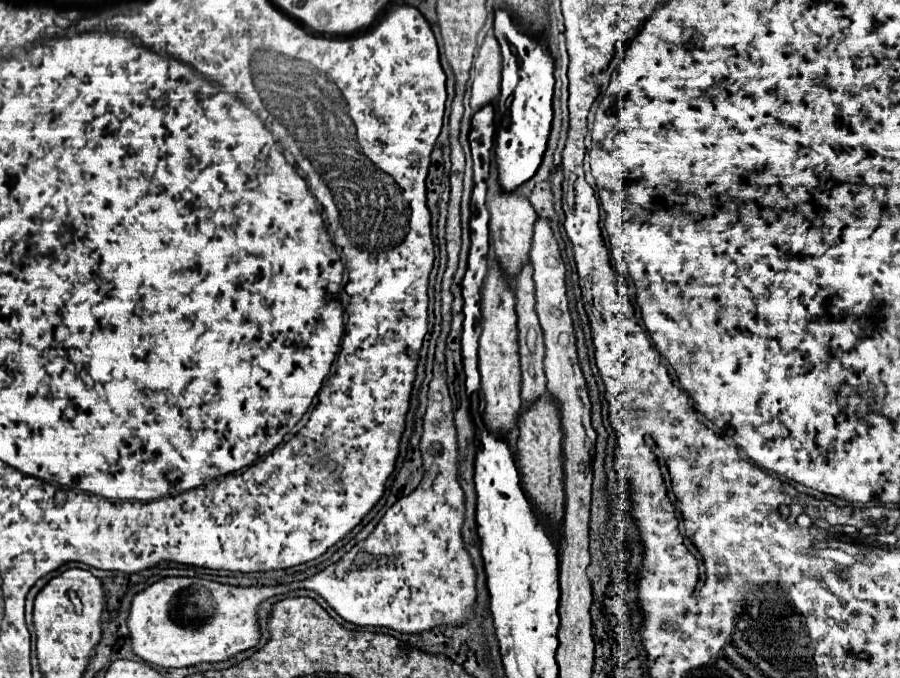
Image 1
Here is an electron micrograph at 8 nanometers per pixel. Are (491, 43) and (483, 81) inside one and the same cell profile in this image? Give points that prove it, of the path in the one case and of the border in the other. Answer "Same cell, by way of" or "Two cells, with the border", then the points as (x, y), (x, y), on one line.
Same cell, by way of (493, 62)

